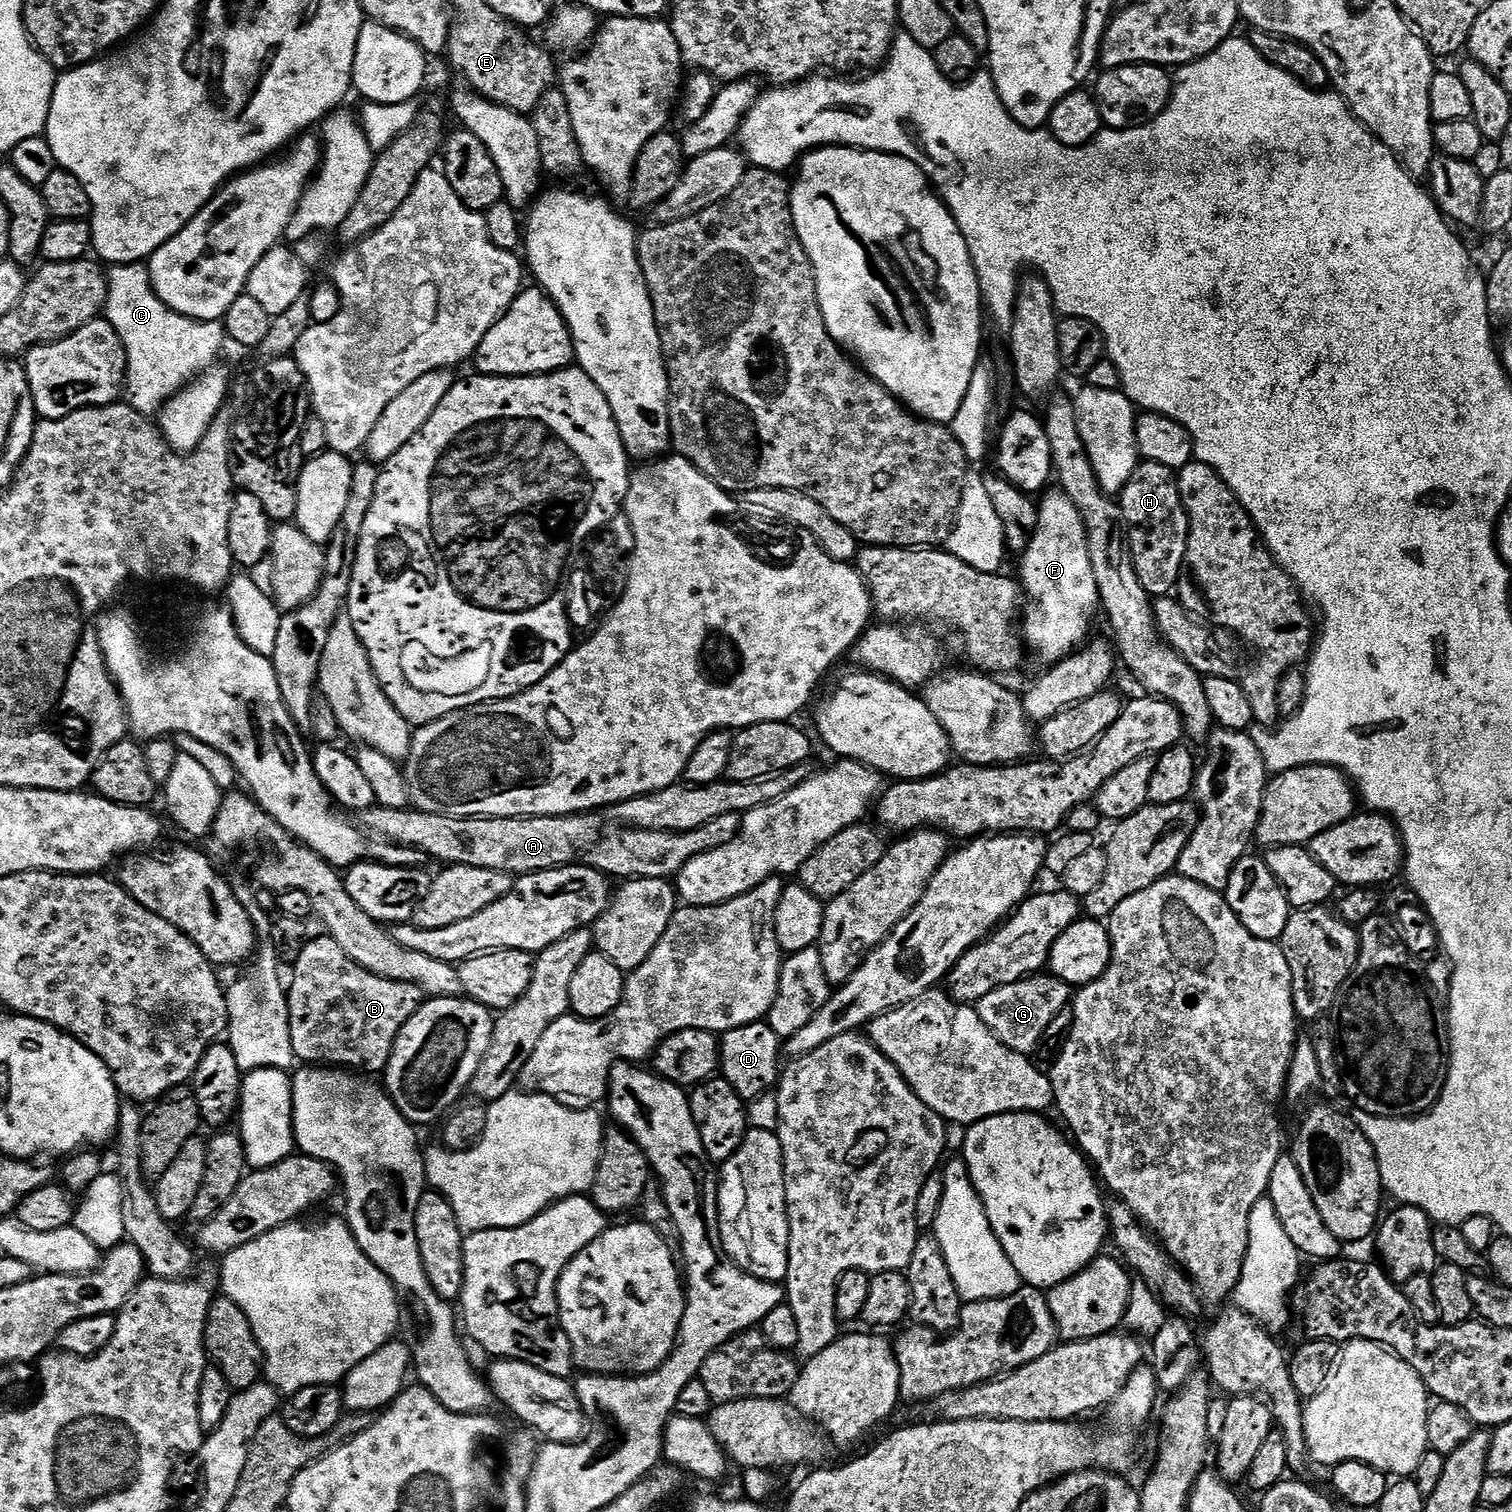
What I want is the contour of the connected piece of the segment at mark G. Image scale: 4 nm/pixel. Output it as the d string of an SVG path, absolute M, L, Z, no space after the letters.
M1051 974L1028 976L1025 980L1014 982L1010 986L1002 986L990 990L986 998L975 1005L977 1014L990 1026L990 1030L1010 1050L1032 1054L1036 1051L1036 1043L1042 1038L1046 1026L1058 1018L1062 1009L1069 1007L1074 992L1069 984L1062 982Z

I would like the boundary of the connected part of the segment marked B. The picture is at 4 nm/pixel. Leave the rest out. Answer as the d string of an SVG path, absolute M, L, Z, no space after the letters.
M313 935L302 954L298 954L292 985L289 983L286 988L295 1059L308 1066L335 1066L360 1074L383 1073L402 1026L421 1006L420 988L416 984L383 980L358 966L333 936L319 935Z

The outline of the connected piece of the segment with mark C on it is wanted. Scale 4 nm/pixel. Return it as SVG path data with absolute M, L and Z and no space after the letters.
M143 263L117 264L109 267L106 275L108 300L103 315L110 326L114 326L118 338L122 338L126 350L126 400L134 410L152 418L176 393L219 361L216 359L226 345L224 326L218 320L195 320L170 310L170 306L158 298Z

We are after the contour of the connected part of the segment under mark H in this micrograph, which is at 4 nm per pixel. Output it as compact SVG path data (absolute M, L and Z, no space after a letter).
M1149 460L1137 464L1130 482L1119 493L1118 503L1128 525L1128 545L1132 548L1138 582L1142 582L1153 598L1173 595L1180 582L1180 573L1185 569L1188 545L1188 512L1180 497L1177 469Z

